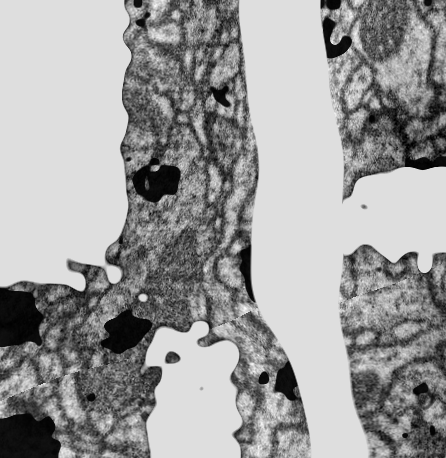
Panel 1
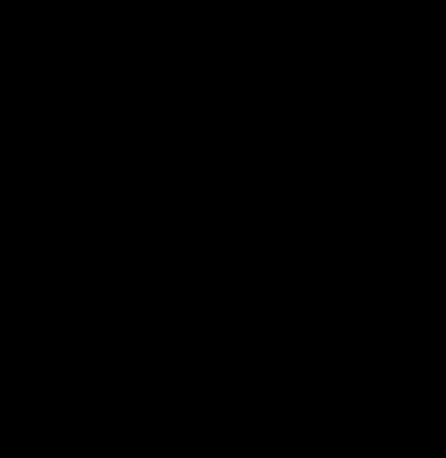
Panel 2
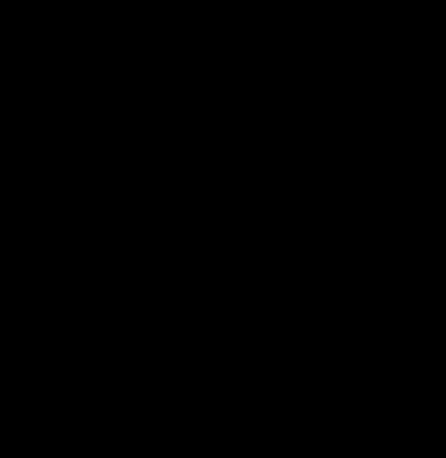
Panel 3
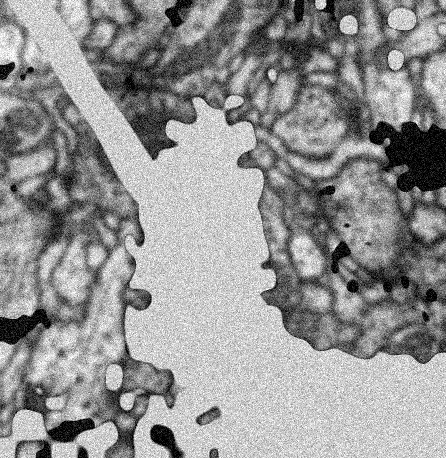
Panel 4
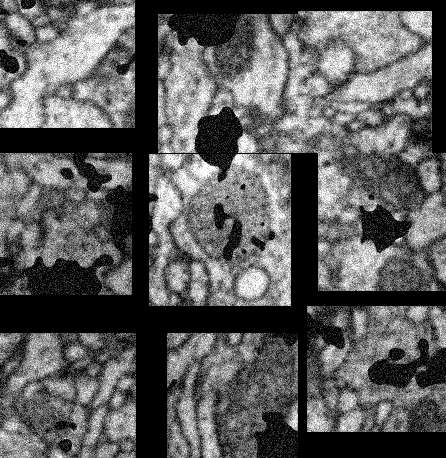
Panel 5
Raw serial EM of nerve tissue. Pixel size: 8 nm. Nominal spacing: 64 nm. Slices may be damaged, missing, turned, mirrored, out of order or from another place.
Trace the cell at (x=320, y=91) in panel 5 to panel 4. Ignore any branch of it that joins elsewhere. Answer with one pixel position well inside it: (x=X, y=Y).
(x=7, y=383)

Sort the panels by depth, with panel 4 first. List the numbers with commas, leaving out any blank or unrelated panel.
4, 1, 5

